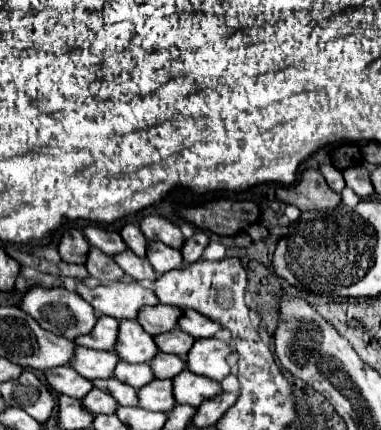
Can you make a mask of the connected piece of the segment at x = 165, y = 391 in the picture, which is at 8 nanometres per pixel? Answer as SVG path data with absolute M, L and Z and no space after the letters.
M155 378L147 386L139 388L137 394L139 394L139 406L145 410L171 412L171 406L175 406L175 396L171 396L171 380Z

